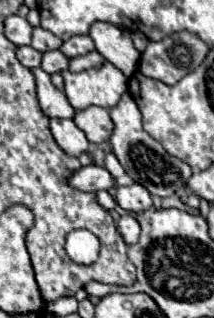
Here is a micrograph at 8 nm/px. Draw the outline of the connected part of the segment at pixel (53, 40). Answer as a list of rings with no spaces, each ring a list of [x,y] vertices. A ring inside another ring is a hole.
[[[42,27],[32,29],[32,47],[36,51],[44,53],[44,51],[50,51],[50,49],[60,49],[60,45],[62,45],[62,41],[54,33],[50,33]]]

